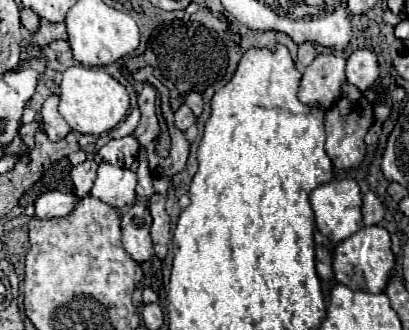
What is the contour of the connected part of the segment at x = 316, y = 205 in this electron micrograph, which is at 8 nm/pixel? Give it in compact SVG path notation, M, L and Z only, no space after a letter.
M331 180L315 188L309 200L317 230L335 244L363 226L361 192L355 180Z

